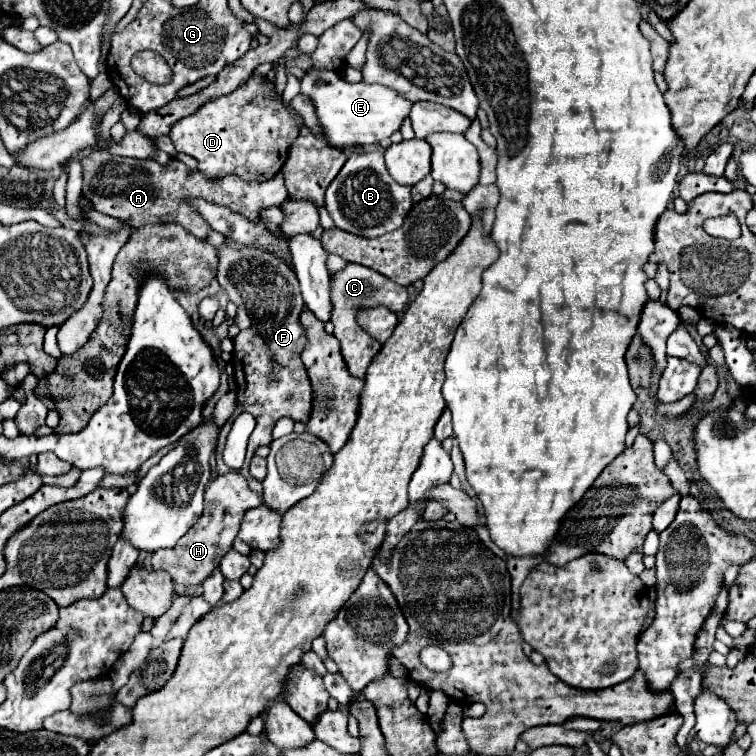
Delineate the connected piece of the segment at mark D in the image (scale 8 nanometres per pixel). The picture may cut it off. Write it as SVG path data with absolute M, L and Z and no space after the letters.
M252 74L232 94L210 100L192 116L178 120L168 136L178 152L198 160L198 170L208 178L238 174L246 180L268 180L280 172L298 130L282 100L274 98L274 84L266 82L264 75Z

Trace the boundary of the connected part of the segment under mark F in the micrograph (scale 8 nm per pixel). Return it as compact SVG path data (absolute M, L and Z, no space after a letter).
M226 244L218 246L218 272L216 280L226 290L228 298L238 306L234 322L240 326L240 334L234 338L232 366L236 380L237 405L232 418L221 429L216 448L216 472L228 474L230 468L224 464L222 457L226 438L235 418L242 412L250 412L256 418L256 428L248 440L248 452L240 474L248 480L248 464L254 456L256 446L272 442L274 424L288 416L296 422L308 422L312 412L312 384L308 370L302 364L302 350L308 344L306 330L300 324L300 314L304 310L304 300L300 294L300 284L292 268L274 254L264 250L232 250Z

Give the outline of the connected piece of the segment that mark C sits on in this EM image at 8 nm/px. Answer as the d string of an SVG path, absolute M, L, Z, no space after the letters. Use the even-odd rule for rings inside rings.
M346 264L342 270L330 274L330 298L332 298L332 306L334 306L330 320L334 324L334 336L340 340L344 362L352 376L364 378L372 358L380 352L382 344L376 342L372 336L368 336L366 330L360 328L360 324L356 322L356 316L358 316L360 308L366 308L366 306L370 306L370 308L386 306L388 310L394 310L396 314L402 312L406 308L406 288L398 286L390 278L384 278L384 274L380 274L376 270L368 270L362 264Z

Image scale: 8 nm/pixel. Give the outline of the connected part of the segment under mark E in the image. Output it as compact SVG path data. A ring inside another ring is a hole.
M312 68L306 70L306 74L300 78L300 94L310 98L316 110L316 118L322 130L324 140L338 150L344 150L346 146L364 146L364 144L376 144L384 138L388 138L392 132L396 132L402 124L402 120L408 116L412 102L404 100L394 92L392 88L386 88L382 84L350 84L342 80L334 70L324 68Z

